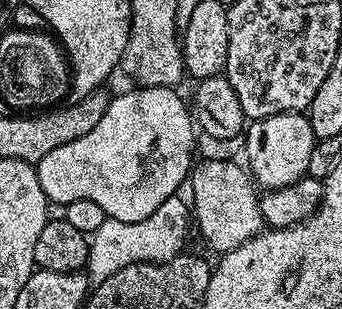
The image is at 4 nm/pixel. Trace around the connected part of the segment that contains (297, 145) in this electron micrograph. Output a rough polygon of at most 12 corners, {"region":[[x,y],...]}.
{"region":[[305,113],[251,121],[249,177],[263,191],[307,177],[316,139]]}

